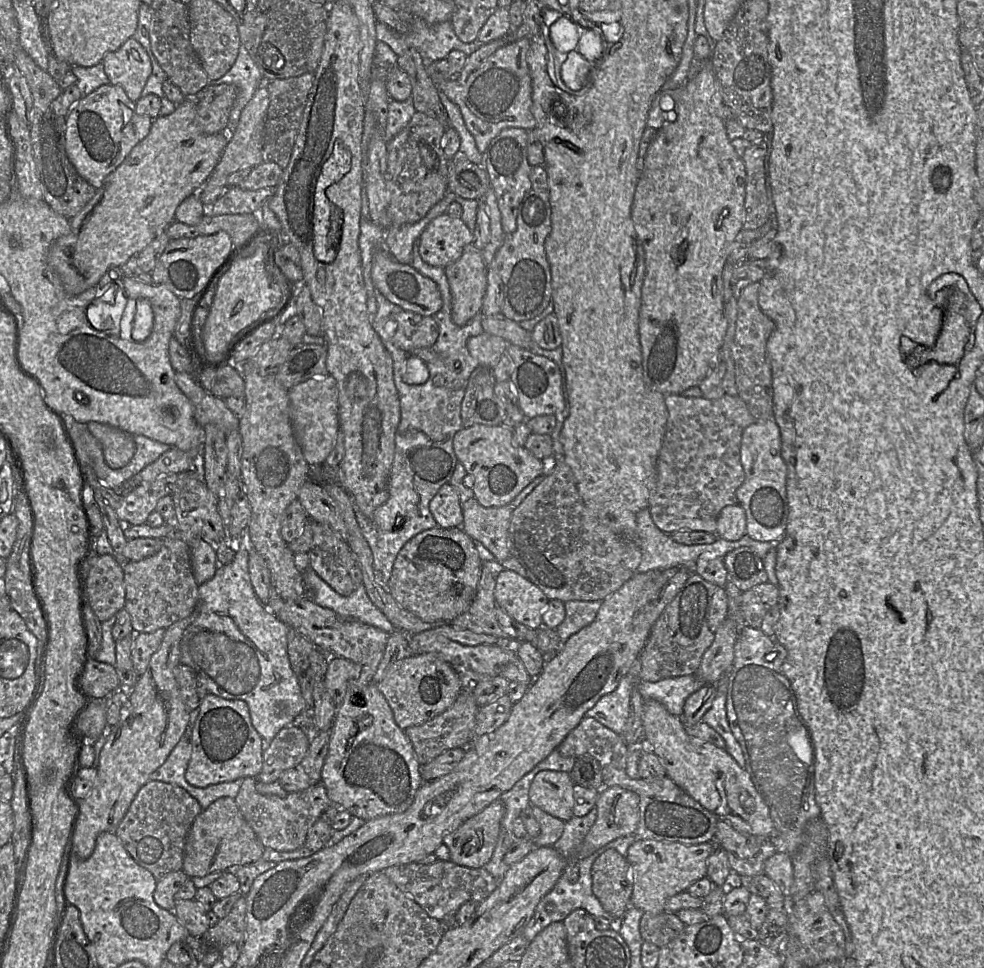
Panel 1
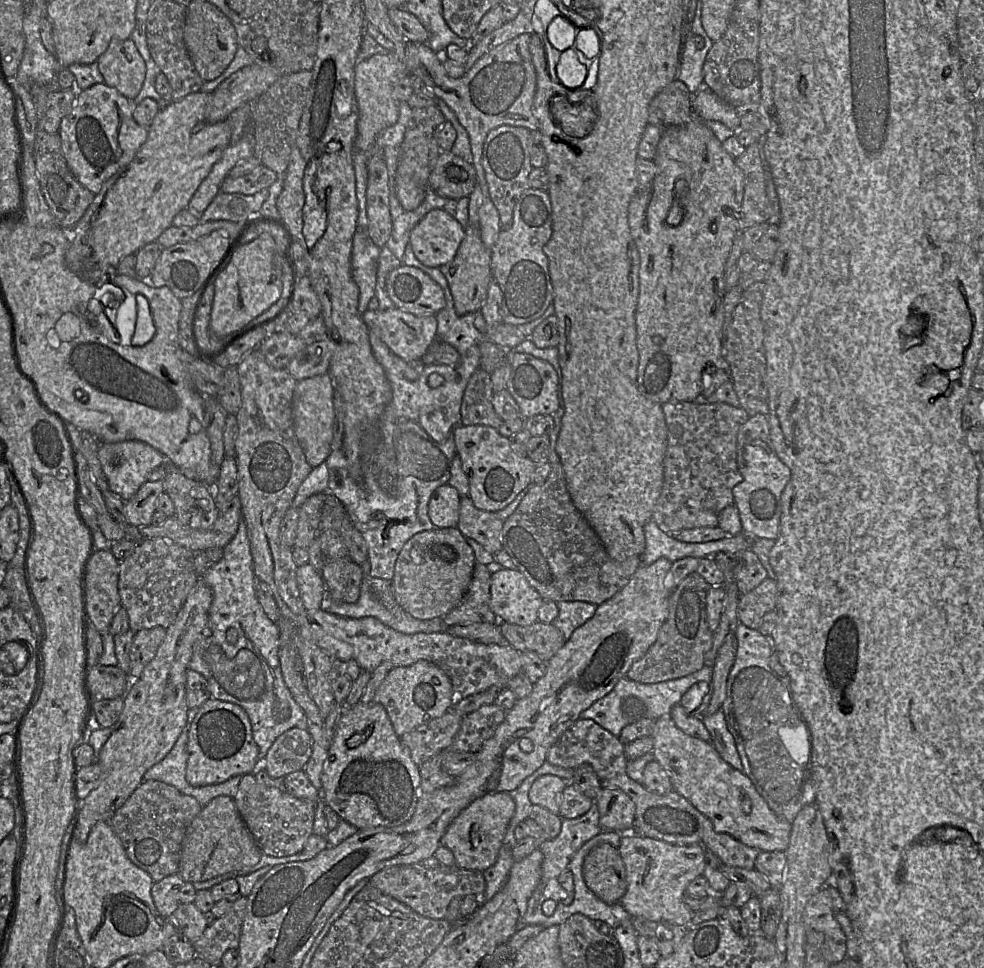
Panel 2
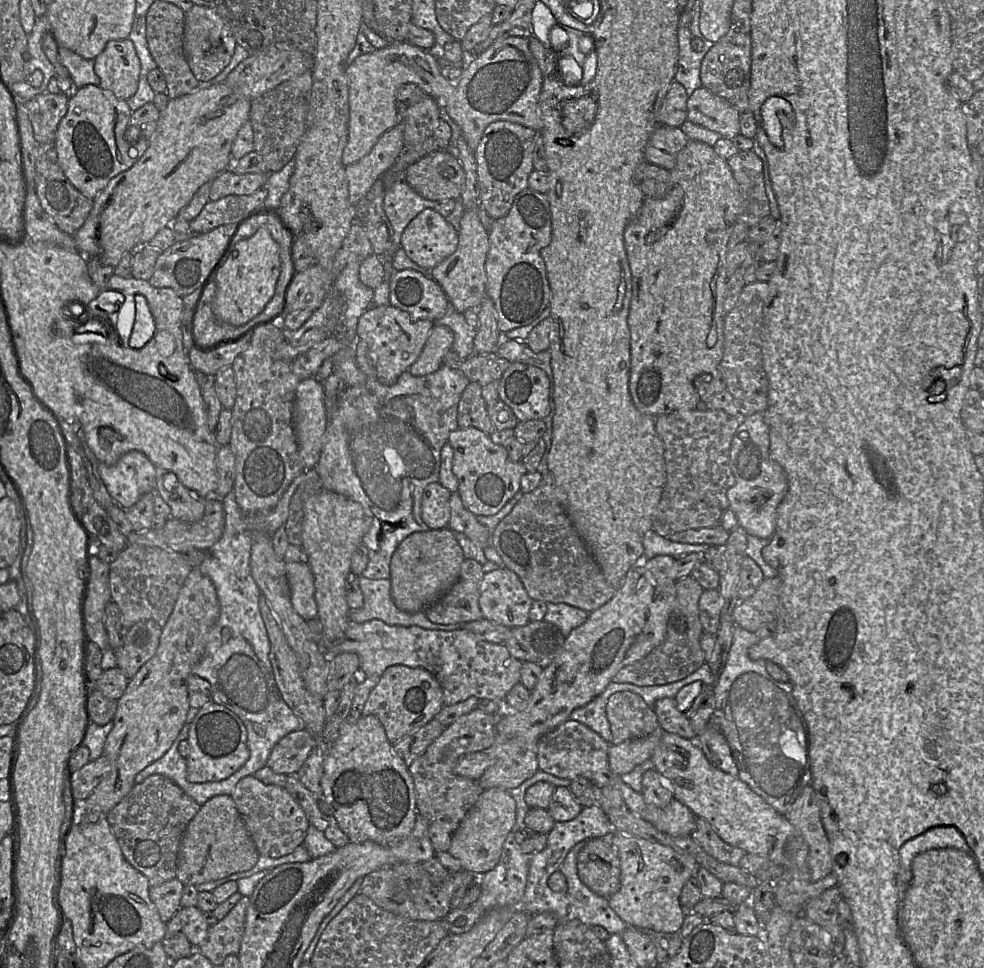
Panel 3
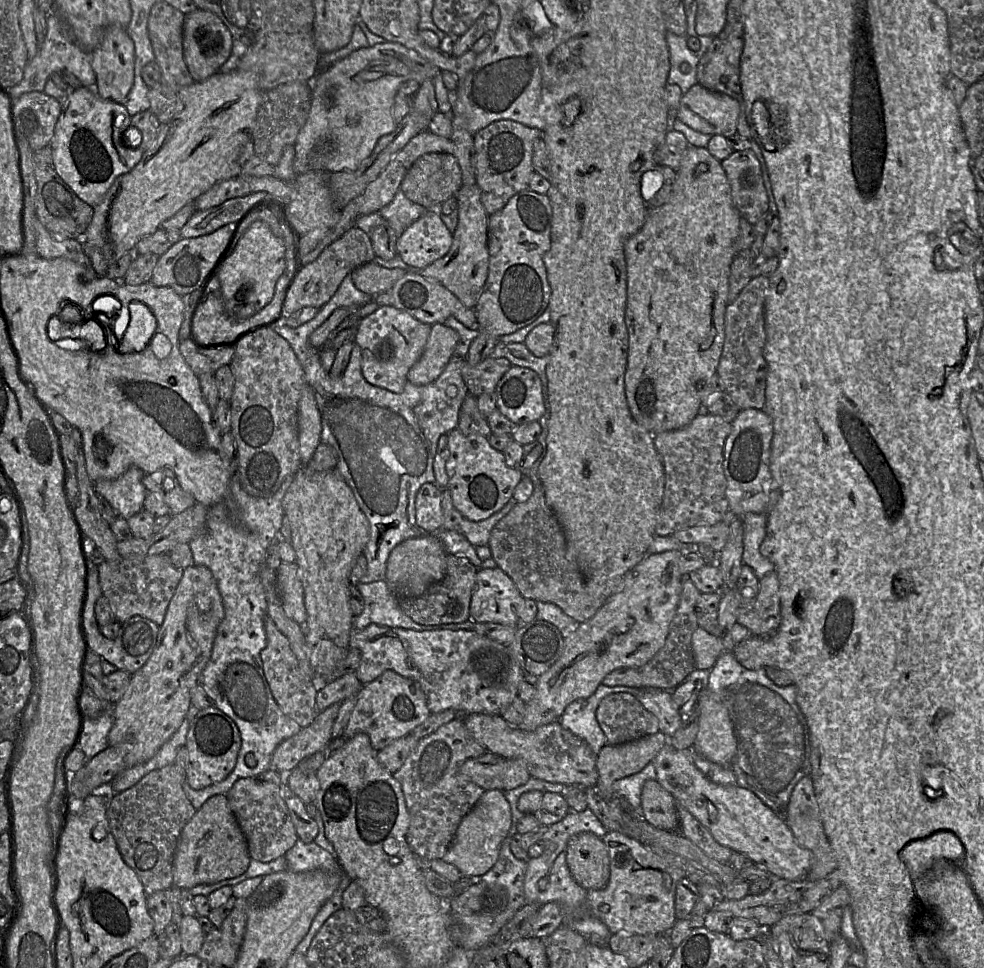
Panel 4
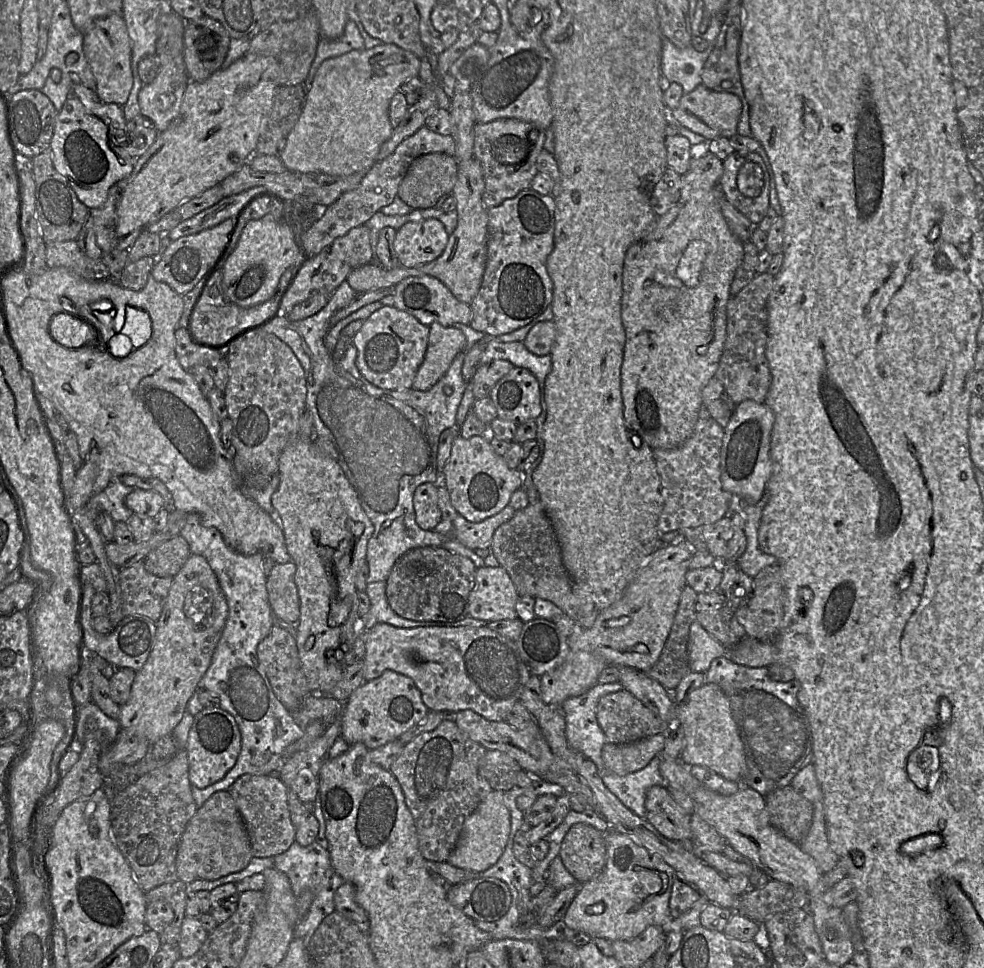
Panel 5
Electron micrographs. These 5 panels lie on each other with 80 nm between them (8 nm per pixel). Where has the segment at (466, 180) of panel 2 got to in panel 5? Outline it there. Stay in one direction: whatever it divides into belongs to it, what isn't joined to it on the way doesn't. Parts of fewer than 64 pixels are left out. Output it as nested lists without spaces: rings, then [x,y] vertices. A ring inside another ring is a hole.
[[[429,153],[417,157],[401,181],[397,196],[412,209],[427,209],[436,205],[444,195],[451,195],[457,181],[458,161],[444,153]]]

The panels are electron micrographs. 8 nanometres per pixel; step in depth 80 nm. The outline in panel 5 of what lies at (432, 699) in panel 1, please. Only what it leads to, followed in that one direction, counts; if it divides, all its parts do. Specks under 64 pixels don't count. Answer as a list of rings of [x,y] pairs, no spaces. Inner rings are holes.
[[[386,670],[379,677],[364,681],[344,702],[340,714],[340,737],[349,746],[361,742],[368,750],[372,750],[397,740],[428,712],[411,678]]]

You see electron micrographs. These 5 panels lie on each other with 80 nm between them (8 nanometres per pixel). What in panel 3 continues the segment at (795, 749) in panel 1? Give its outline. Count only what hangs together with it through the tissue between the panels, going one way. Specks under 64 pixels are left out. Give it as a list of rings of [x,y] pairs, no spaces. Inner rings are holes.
[[[734,624],[733,641],[724,668],[712,686],[715,708],[718,710],[719,729],[725,736],[738,767],[738,778],[776,812],[787,818],[788,813],[802,790],[812,785],[810,770],[809,738],[803,716],[793,697],[791,682],[779,682],[766,669],[766,660],[752,661],[748,657],[751,646],[760,641],[754,633]]]

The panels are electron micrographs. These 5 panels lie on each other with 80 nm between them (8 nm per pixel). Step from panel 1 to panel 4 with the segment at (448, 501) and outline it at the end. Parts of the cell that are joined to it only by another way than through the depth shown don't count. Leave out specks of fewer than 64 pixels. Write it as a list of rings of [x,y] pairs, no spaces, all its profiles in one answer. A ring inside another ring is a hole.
[[[435,483],[423,484],[416,495],[416,523],[427,533],[443,529],[442,489]]]

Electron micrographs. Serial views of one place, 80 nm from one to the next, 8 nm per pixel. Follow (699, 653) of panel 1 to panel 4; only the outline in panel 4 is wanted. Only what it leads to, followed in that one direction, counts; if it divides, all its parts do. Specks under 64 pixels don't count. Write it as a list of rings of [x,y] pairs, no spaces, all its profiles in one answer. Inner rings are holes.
[[[688,577],[684,578],[676,613],[670,623],[663,647],[642,666],[622,667],[613,670],[604,677],[602,684],[607,686],[656,688],[664,691],[673,690],[680,685],[695,670],[691,638],[693,632],[699,627],[695,614],[695,605],[699,595],[700,592],[693,582]]]

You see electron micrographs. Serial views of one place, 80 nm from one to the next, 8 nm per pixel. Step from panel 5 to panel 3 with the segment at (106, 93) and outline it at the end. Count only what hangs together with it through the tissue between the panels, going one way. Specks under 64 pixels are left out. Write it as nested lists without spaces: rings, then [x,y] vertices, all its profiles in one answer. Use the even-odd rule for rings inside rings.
[[[130,39],[111,40],[94,59],[94,70],[100,78],[100,87],[111,91],[117,98],[128,100],[138,89],[141,71],[140,59]]]

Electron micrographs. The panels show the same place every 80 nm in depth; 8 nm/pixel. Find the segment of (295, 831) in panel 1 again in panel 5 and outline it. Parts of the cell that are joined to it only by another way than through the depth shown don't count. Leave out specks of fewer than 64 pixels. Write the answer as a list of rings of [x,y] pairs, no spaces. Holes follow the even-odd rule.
[[[277,775],[240,776],[227,789],[243,819],[253,857],[275,857],[285,852],[295,841],[295,832],[287,804],[288,787]]]

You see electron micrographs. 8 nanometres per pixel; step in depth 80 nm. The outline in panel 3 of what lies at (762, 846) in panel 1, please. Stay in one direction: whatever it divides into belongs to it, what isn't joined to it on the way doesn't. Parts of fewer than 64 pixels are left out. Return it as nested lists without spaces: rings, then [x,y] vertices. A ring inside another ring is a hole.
[[[696,819],[696,827],[690,837],[698,843],[702,849],[716,860],[738,866],[746,852],[724,842],[714,831],[712,826],[704,819]]]

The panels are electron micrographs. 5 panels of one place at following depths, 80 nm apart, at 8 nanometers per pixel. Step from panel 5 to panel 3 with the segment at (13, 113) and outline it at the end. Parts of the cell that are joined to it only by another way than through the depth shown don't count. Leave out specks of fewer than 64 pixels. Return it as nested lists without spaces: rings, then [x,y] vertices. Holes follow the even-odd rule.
[[[45,92],[25,101],[32,123],[34,138],[39,144],[54,142],[57,128],[68,110],[65,93]]]

